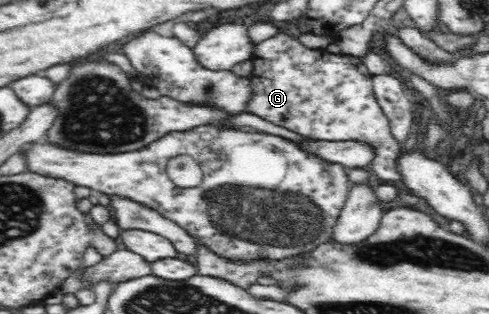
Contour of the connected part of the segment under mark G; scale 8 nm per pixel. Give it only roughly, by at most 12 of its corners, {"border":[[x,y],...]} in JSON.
{"border":[[281,33],[254,48],[246,112],[316,141],[402,144],[362,58]]}

